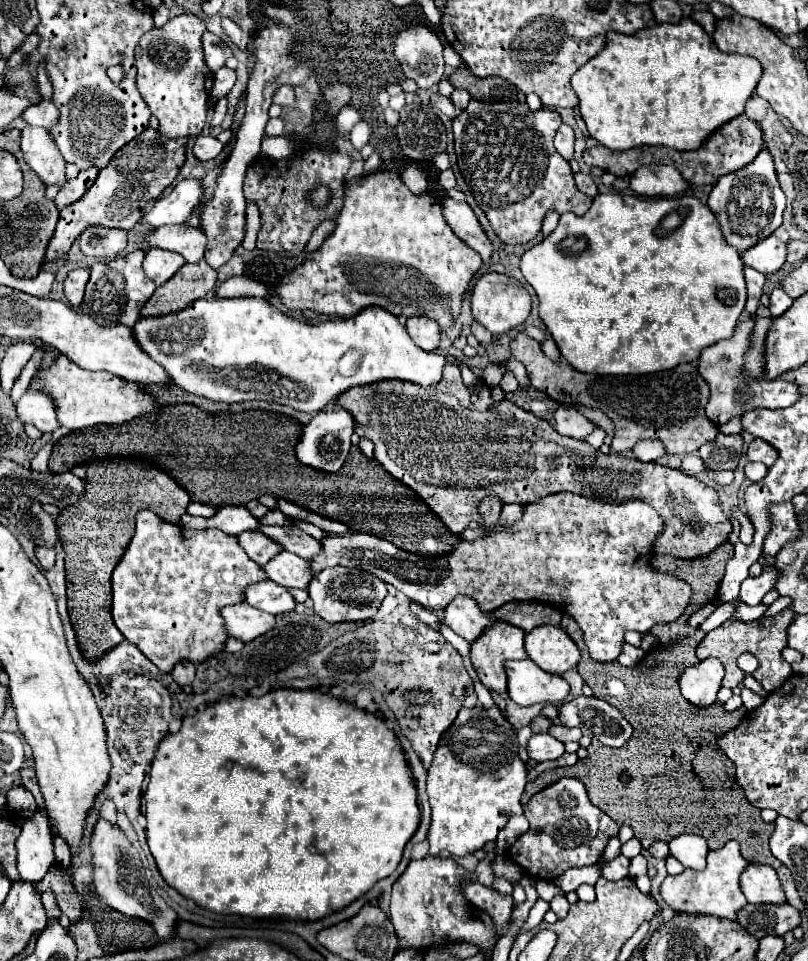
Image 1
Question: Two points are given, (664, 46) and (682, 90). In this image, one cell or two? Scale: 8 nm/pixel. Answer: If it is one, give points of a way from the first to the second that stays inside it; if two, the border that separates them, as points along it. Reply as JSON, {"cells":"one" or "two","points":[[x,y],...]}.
{"cells":"one","points":[[689,78]]}

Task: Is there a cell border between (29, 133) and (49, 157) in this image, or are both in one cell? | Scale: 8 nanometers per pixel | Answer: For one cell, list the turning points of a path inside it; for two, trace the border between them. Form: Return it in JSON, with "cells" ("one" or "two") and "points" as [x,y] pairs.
{"cells":"one","points":[[38,144]]}

